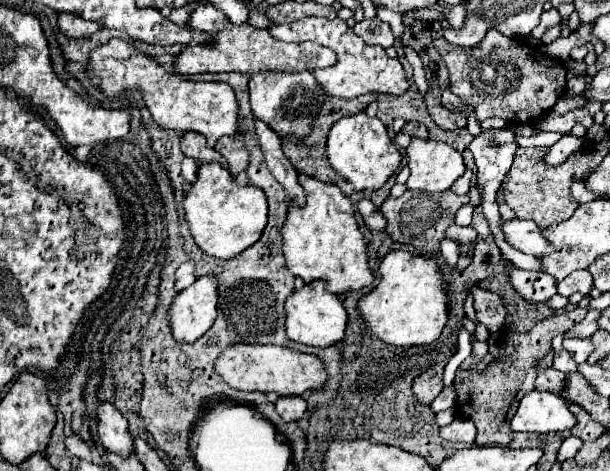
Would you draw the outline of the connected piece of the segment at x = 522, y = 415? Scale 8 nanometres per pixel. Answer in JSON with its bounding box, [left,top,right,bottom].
[512,391,576,433]

